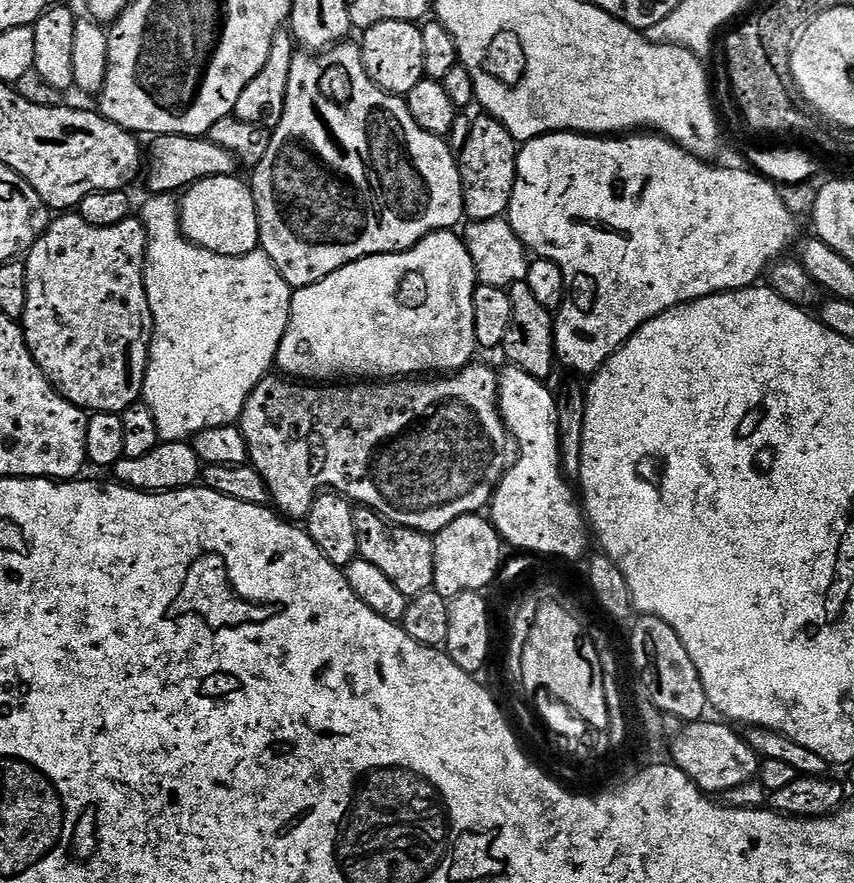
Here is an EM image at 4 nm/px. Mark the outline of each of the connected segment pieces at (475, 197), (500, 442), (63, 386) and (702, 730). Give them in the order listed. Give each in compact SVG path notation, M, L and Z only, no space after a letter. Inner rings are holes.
M480 114L468 125L468 137L458 149L460 177L464 187L464 215L469 221L486 222L503 217L510 206L516 181L518 142L493 116Z
M473 362L447 378L393 378L387 382L349 384L349 388L321 386L269 374L254 386L238 427L246 438L250 464L261 475L281 517L303 521L314 498L325 490L339 492L353 505L368 508L392 524L429 534L437 534L455 519L489 507L492 494L504 477L504 455L510 445L496 403L495 371Z
M60 214L49 223L48 228L38 238L38 242L26 254L23 261L26 274L26 310L22 327L24 329L24 341L34 358L36 365L42 370L61 396L65 396L71 404L77 404L79 408L89 413L115 412L117 414L126 411L131 404L141 399L144 391L144 375L148 369L148 348L152 344L152 315L150 314L150 302L146 298L146 286L144 285L144 259L146 258L146 230L139 219L129 218L118 222L114 226L90 226L78 214Z
M692 722L685 727L680 736L671 741L671 763L680 768L705 794L723 794L756 780L760 775L761 757L748 745L747 739L735 732L731 723L708 724Z

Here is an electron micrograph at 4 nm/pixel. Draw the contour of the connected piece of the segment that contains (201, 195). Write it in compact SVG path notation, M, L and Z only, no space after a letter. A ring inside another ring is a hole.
M239 175L206 178L183 193L178 204L180 228L190 243L214 254L237 258L251 257L260 248L256 203L251 187L240 179Z

